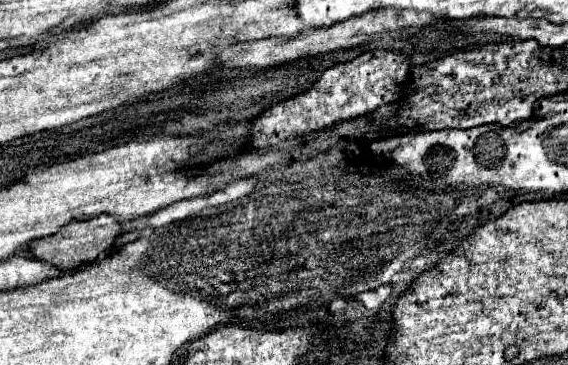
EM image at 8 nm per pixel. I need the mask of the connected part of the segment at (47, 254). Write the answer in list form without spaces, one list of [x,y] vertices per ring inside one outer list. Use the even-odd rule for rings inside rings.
[[[99,215],[87,221],[77,221],[73,219],[69,225],[61,227],[55,235],[43,237],[43,239],[33,239],[29,243],[31,253],[39,259],[39,261],[47,261],[53,263],[55,267],[59,267],[61,271],[71,271],[83,263],[93,263],[97,261],[101,255],[105,255],[107,249],[111,249],[115,237],[121,233],[119,221],[109,217],[109,215]]]

